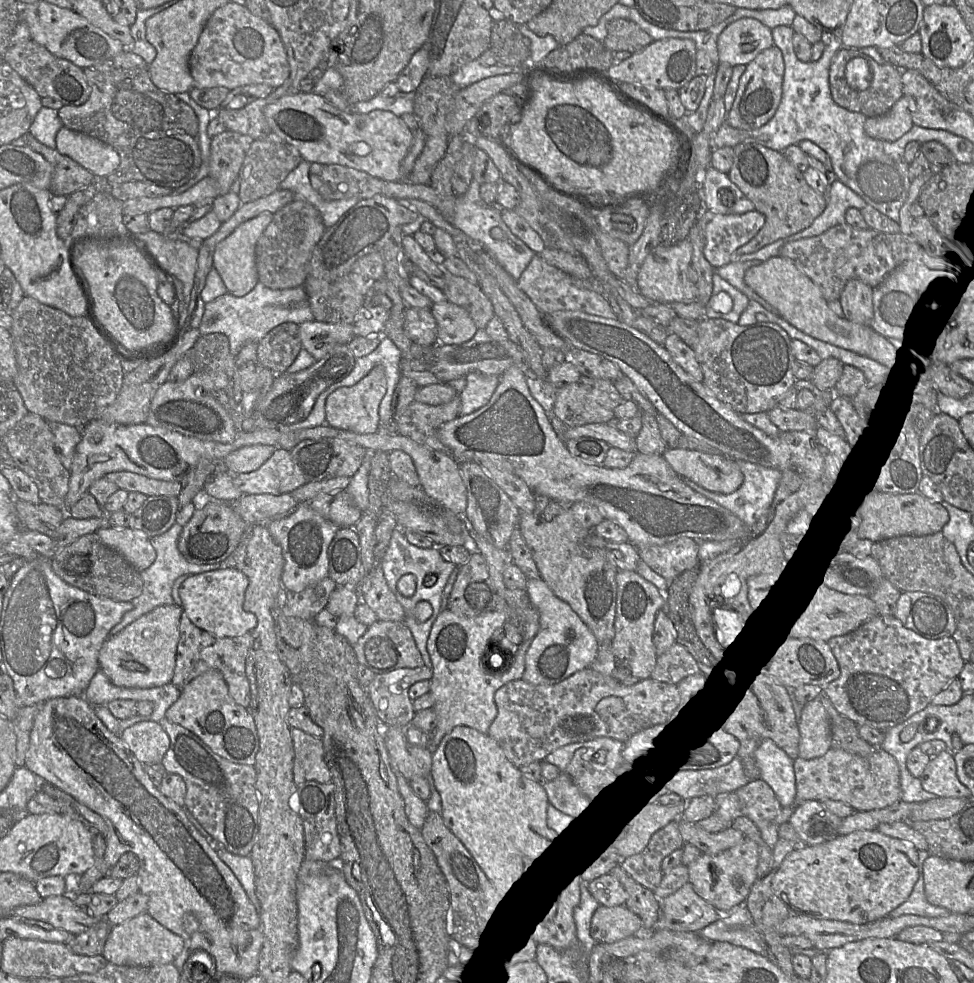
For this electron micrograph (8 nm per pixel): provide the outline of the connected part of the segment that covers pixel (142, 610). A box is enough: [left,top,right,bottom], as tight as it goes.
[110,522,223,636]

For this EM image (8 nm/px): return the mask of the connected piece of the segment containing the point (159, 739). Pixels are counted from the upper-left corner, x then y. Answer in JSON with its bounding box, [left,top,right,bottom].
[119,720,170,765]

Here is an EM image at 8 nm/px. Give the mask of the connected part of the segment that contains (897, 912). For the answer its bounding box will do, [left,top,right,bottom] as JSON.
[886,851,951,917]

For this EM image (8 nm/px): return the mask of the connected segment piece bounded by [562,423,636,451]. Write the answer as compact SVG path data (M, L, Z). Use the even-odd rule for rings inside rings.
M593 423L578 427L566 427L563 441L579 437L592 437L605 441L610 447L625 451L636 451L635 438L619 431L611 423Z

